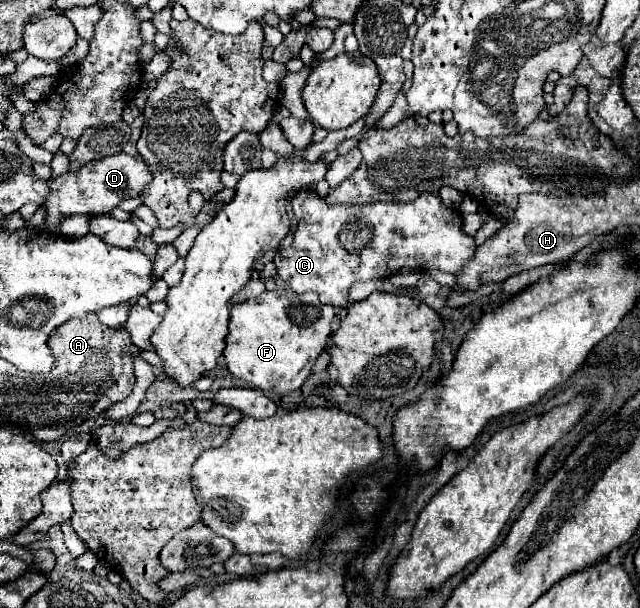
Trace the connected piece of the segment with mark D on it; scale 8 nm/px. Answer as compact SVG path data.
M117 153L111 157L89 161L77 173L67 171L59 177L49 179L51 193L45 201L45 225L59 227L63 219L77 213L83 213L89 217L111 213L121 201L139 197L143 185L147 185L149 181L151 181L151 173L139 155L131 157L125 153Z

